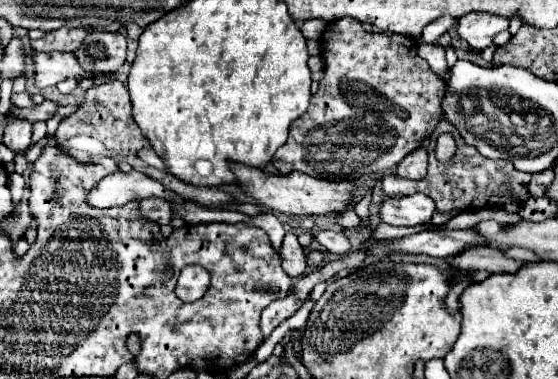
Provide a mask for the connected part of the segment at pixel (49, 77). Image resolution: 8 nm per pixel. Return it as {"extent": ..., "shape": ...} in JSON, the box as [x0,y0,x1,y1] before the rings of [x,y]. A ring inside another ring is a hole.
{"extent":[33,53,85,89],"shape":[[[33,53],[33,65],[35,65],[35,87],[45,89],[51,85],[57,85],[59,81],[67,77],[79,77],[85,71],[81,65],[77,65],[77,59],[73,53]]]}

